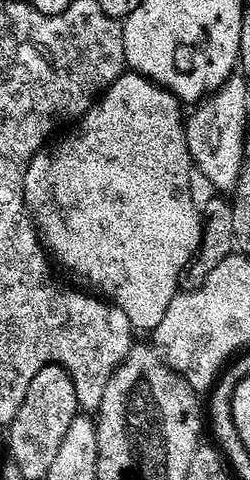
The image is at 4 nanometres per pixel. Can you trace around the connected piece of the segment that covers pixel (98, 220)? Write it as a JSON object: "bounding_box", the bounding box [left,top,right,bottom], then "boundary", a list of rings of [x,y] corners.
{"bounding_box":[22,71,202,331],"boundary":[[[133,71],[122,73],[107,87],[106,92],[94,102],[94,106],[71,128],[75,129],[63,141],[56,142],[57,140],[55,140],[53,144],[43,148],[32,158],[26,168],[24,183],[22,184],[26,208],[30,210],[30,216],[34,219],[35,226],[40,234],[40,240],[52,254],[53,260],[57,264],[59,261],[60,264],[70,267],[76,276],[83,277],[91,285],[87,285],[91,290],[97,291],[103,298],[109,299],[113,304],[120,306],[124,315],[128,315],[130,324],[138,331],[142,331],[142,329],[152,331],[158,326],[160,319],[164,319],[164,311],[168,311],[168,303],[172,303],[174,294],[179,292],[182,271],[189,265],[190,259],[198,250],[198,244],[202,238],[200,209],[196,201],[194,205],[194,197],[190,194],[192,162],[190,152],[186,146],[184,113],[181,113],[178,108],[180,108],[178,98],[168,92],[163,85],[157,85],[155,81],[149,81],[141,73]]]}

